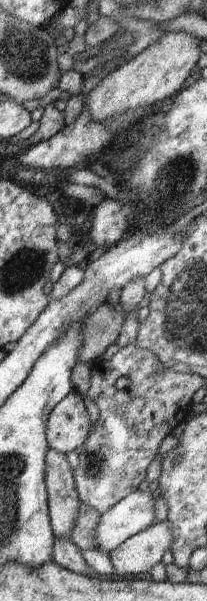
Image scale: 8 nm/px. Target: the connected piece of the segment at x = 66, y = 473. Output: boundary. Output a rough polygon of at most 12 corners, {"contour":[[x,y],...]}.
{"contour":[[49,448],[46,491],[55,538],[71,540],[80,498],[67,456]]}

